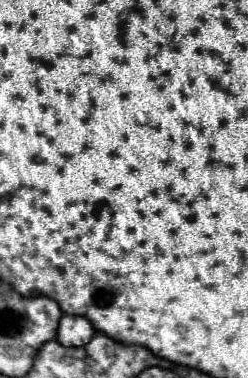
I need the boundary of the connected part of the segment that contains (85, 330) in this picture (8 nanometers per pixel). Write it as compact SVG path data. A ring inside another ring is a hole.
M63 316L57 328L57 342L63 346L85 346L91 342L95 328L87 318Z

